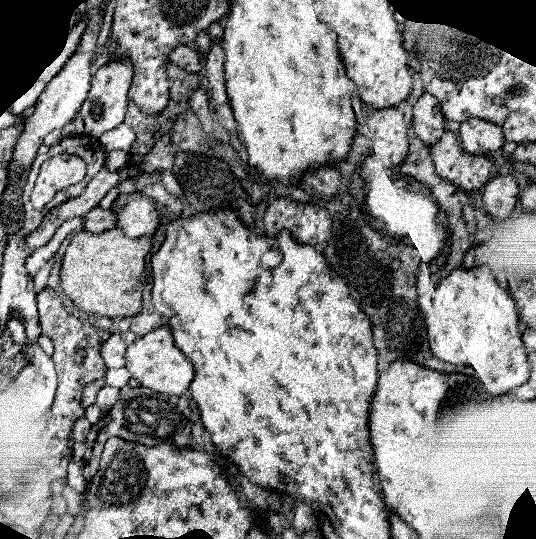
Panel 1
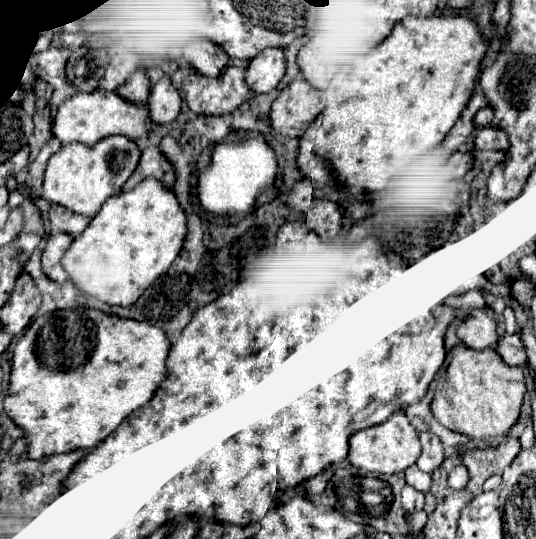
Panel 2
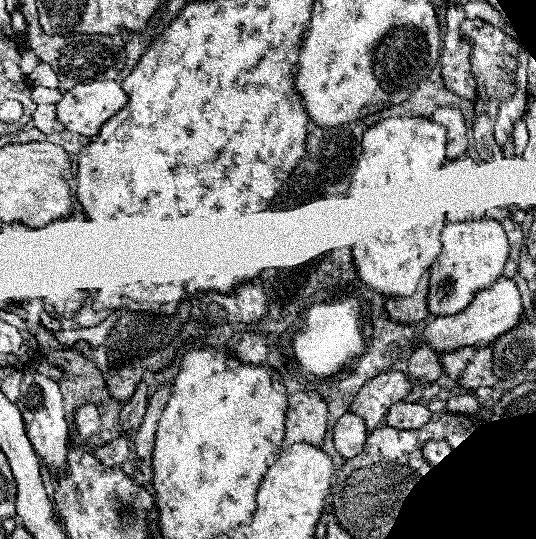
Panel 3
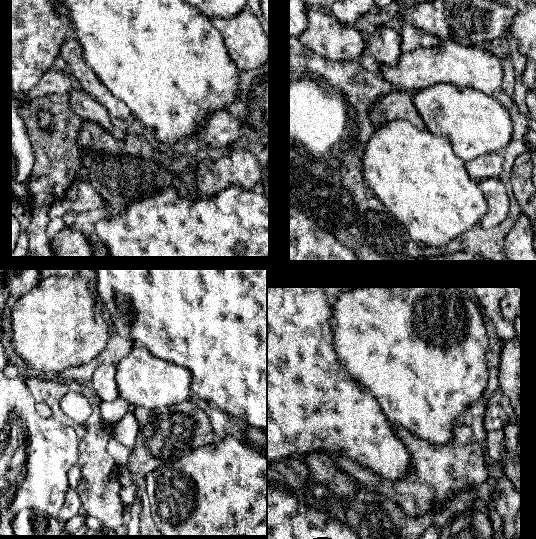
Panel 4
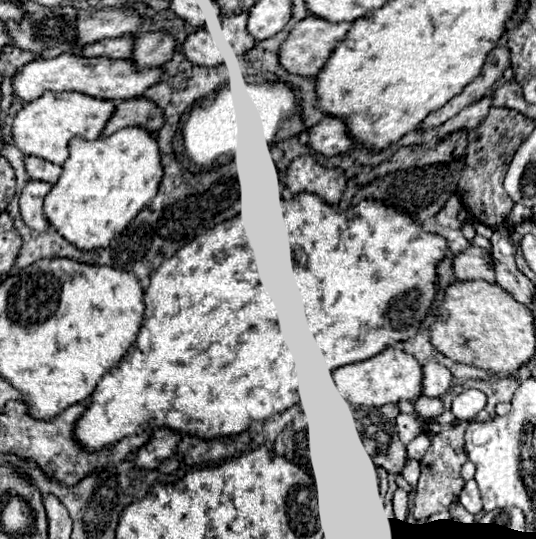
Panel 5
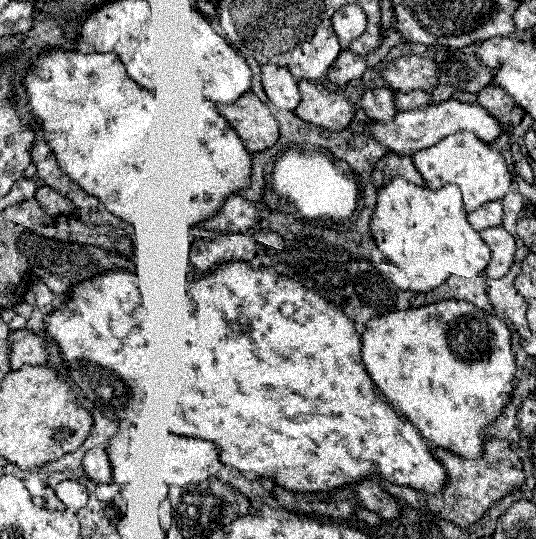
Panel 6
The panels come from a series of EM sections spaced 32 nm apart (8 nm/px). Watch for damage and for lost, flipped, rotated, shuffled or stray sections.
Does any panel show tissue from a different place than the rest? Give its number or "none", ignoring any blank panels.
none

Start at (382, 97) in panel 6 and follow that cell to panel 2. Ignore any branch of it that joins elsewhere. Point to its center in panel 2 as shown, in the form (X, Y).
(165, 104)

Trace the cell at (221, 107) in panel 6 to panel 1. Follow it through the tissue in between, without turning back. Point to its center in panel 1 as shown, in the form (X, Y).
(387, 142)

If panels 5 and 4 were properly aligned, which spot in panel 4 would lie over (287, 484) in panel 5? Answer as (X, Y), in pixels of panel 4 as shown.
(197, 472)

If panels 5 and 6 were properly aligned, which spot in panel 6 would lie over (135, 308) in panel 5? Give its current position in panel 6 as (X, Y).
(373, 355)

